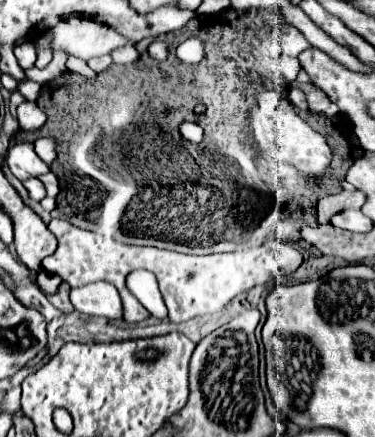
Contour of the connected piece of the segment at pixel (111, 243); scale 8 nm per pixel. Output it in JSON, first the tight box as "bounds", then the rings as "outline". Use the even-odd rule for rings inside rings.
{"bounds":[42,219,302,323],"outline":[[[52,219],[47,227],[56,235],[58,249],[42,261],[42,267],[48,273],[68,281],[70,287],[80,287],[86,285],[88,281],[112,283],[122,297],[126,323],[138,323],[150,317],[150,313],[140,305],[140,301],[126,289],[124,281],[132,269],[148,269],[158,277],[158,285],[162,285],[162,291],[159,286],[160,292],[164,295],[164,301],[170,311],[168,317],[172,323],[180,323],[206,313],[216,313],[238,293],[248,291],[254,285],[268,283],[270,279],[290,275],[302,265],[302,253],[292,243],[282,241],[266,241],[264,245],[254,249],[196,257],[156,247],[122,245],[116,241],[116,237],[112,237],[108,229],[105,229],[105,236],[100,236],[92,231],[78,229],[65,219]]]}

